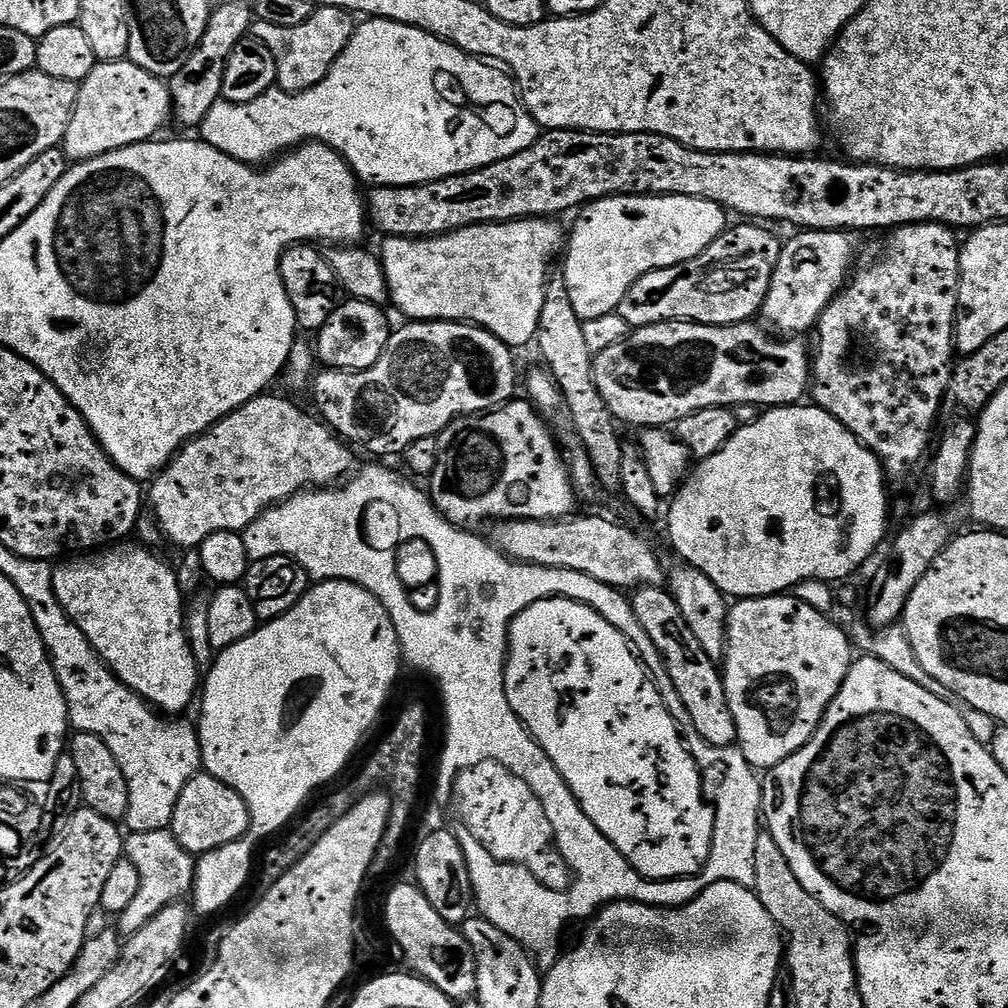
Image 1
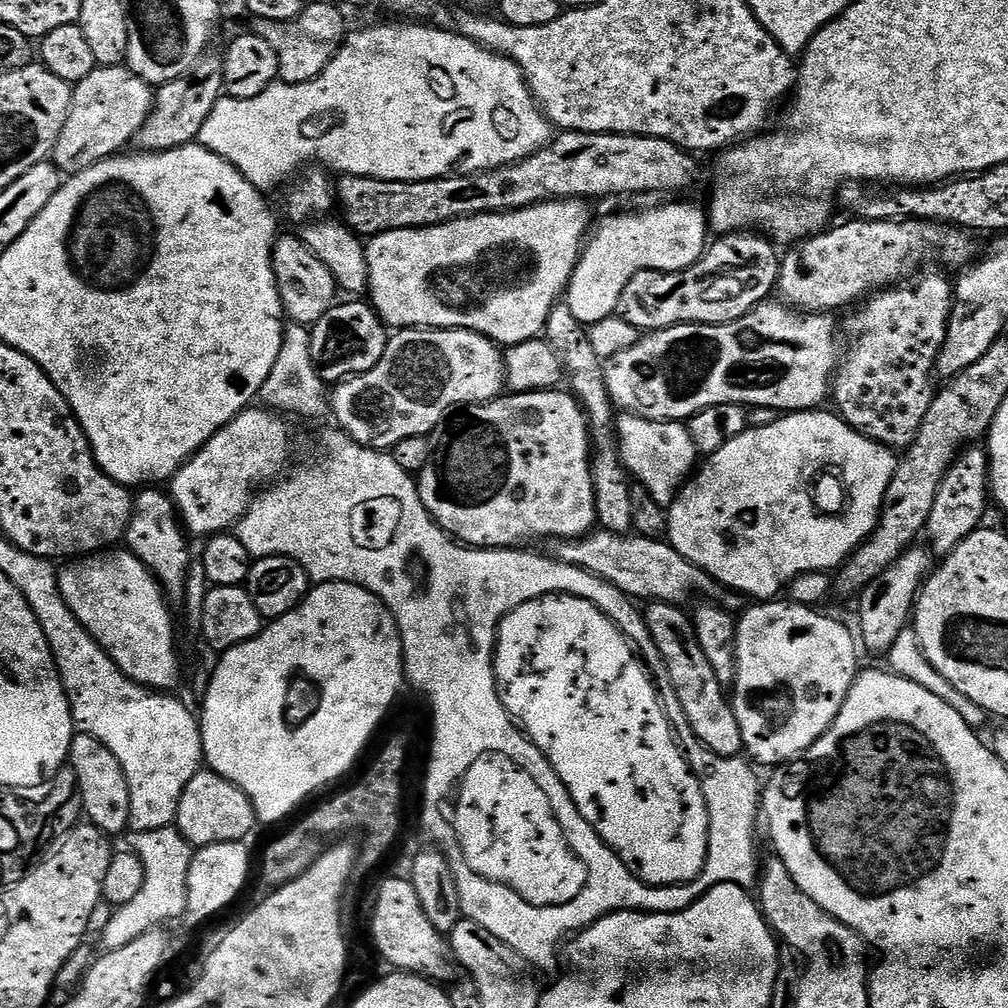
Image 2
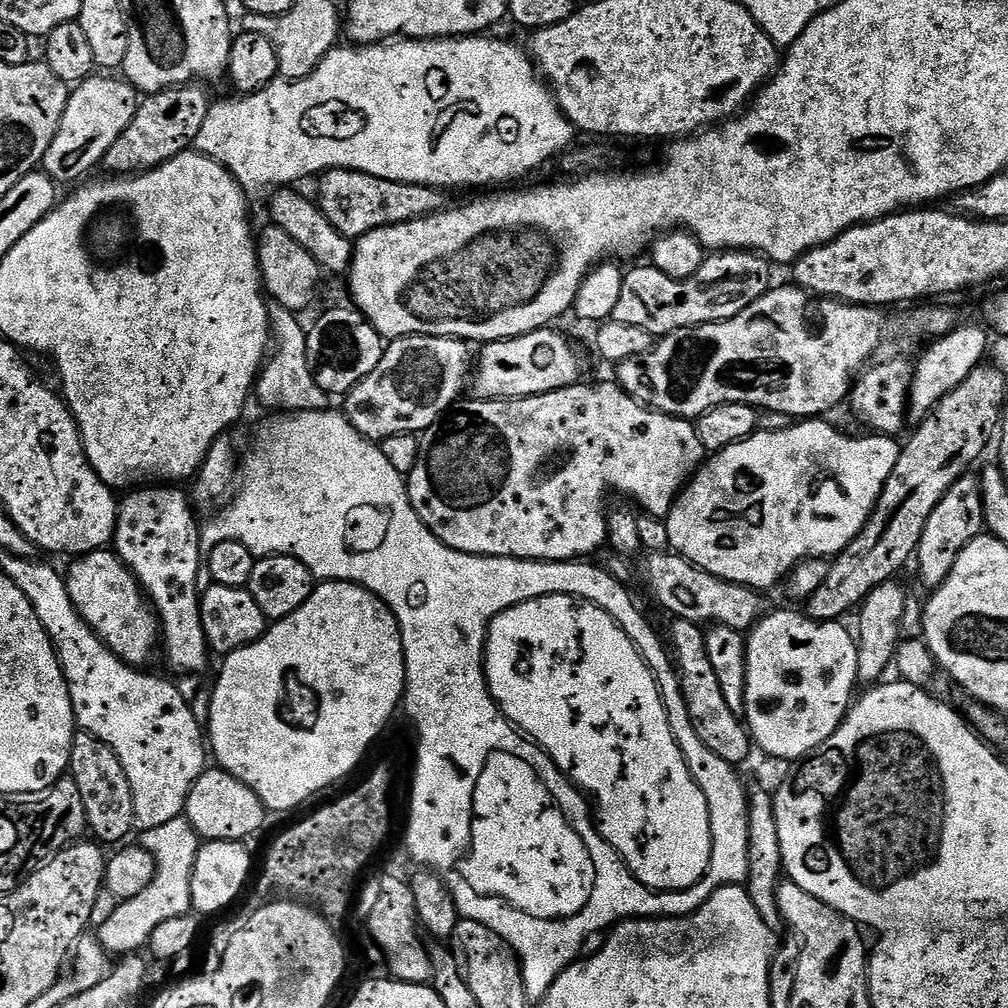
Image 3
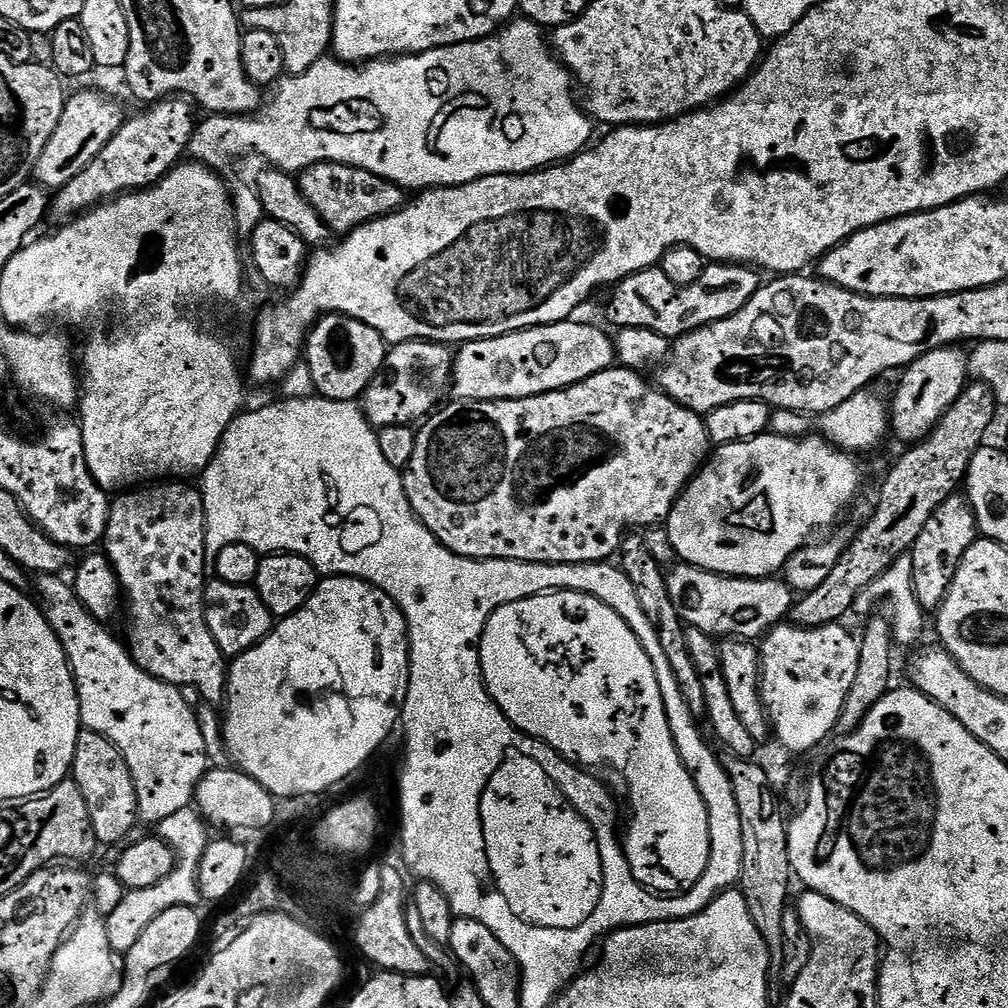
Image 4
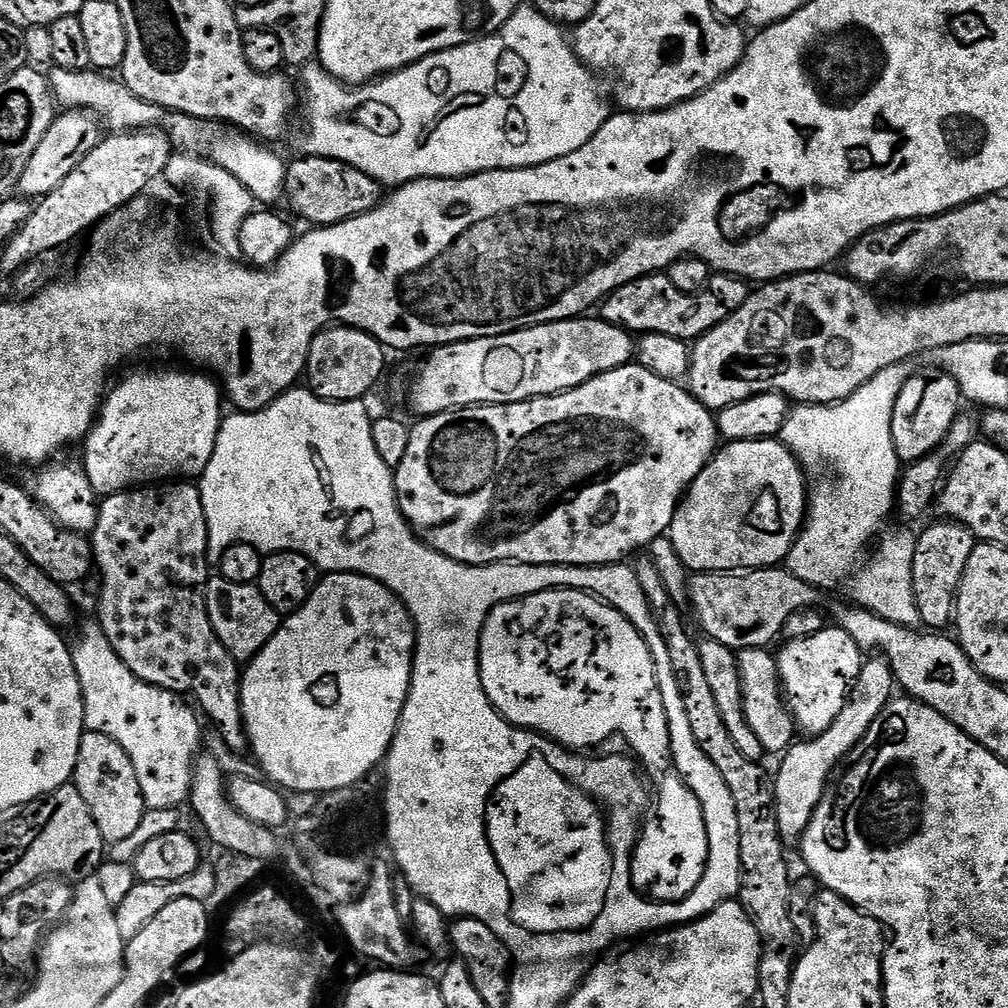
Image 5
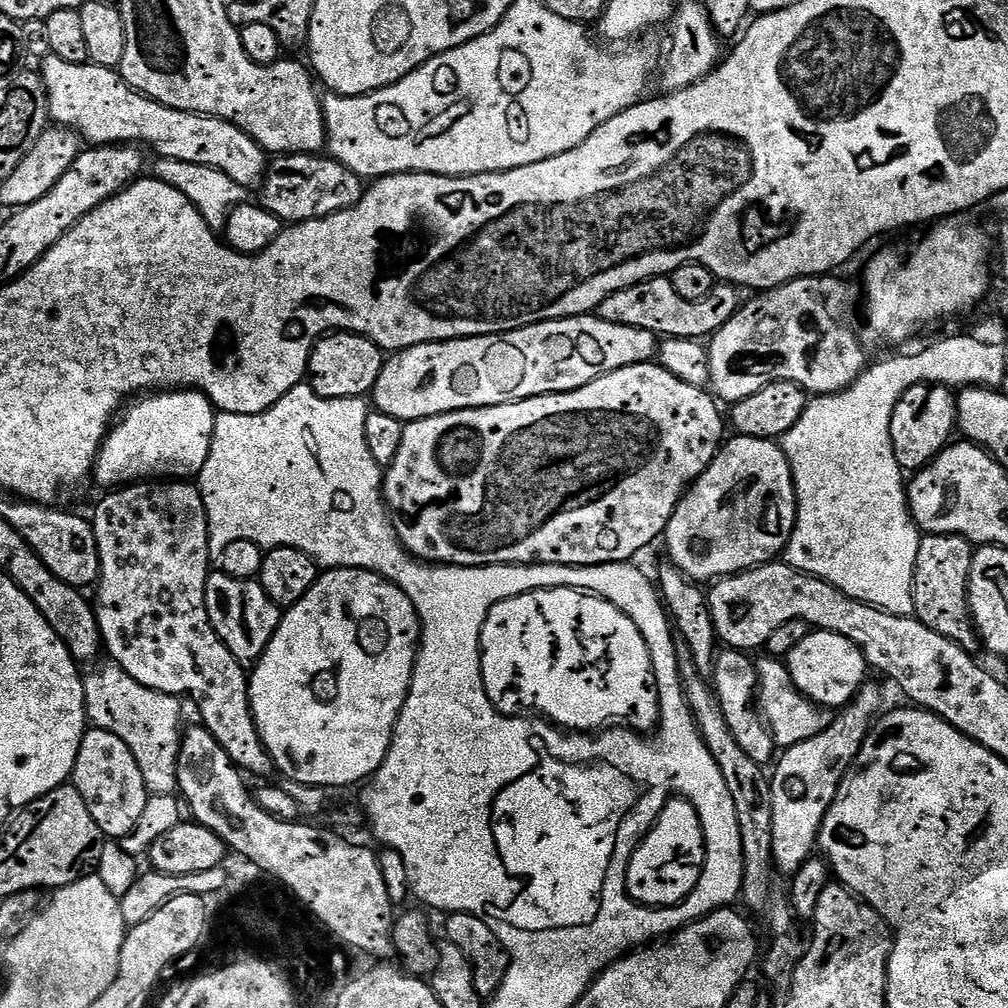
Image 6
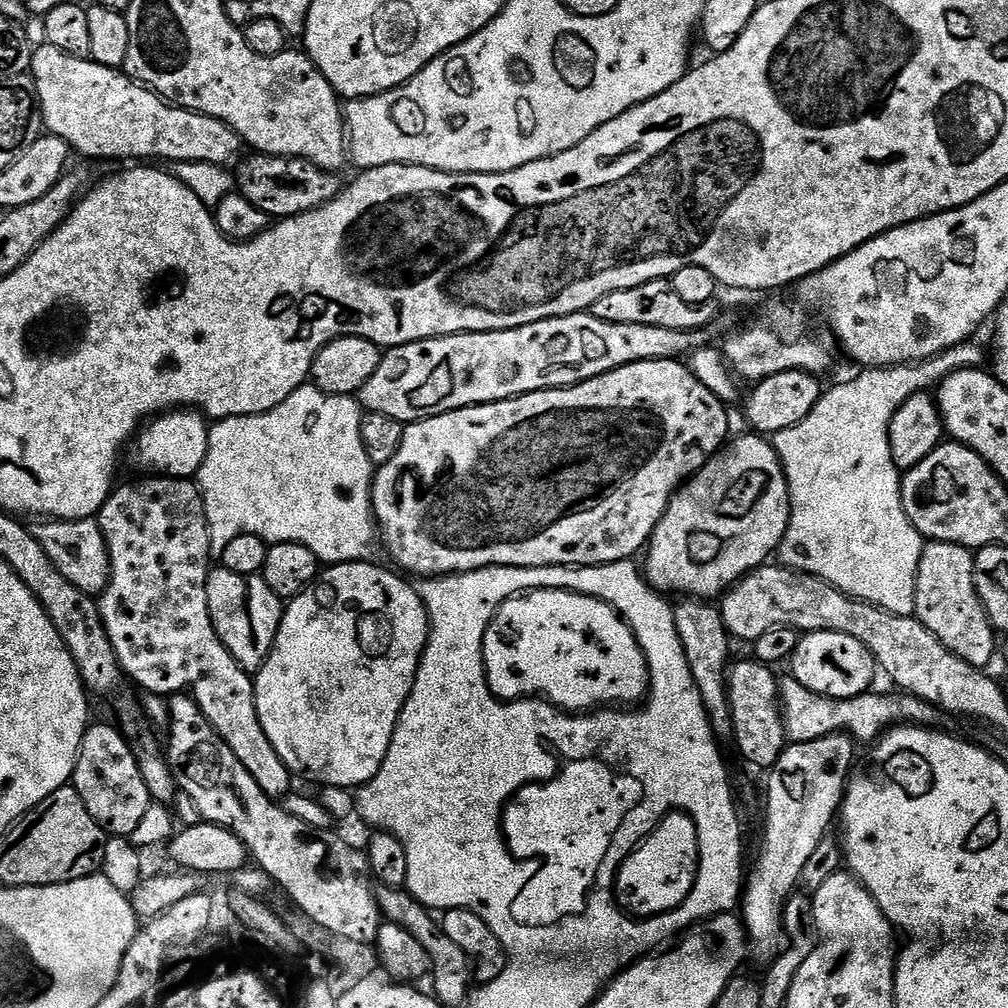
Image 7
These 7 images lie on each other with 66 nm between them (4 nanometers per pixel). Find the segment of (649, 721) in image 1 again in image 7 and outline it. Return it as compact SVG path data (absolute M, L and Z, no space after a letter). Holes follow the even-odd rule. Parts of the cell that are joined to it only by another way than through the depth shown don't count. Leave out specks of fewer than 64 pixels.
M540 590L535 593L536 604L540 609L537 612L524 612L523 595L513 596L507 600L502 607L496 611L496 616L490 622L490 626L484 635L484 672L488 676L488 685L490 690L499 700L526 700L529 698L543 698L549 704L555 704L557 708L563 711L571 712L588 712L604 706L606 702L634 702L639 703L646 695L650 687L648 678L648 664L645 661L644 652L637 642L636 636L629 626L620 617L619 612L615 612L610 605L604 604L598 598L593 596L580 596L577 592L565 592L560 590L544 591ZM661 826L651 832L626 861L628 888L619 889L618 900L631 915L637 918L659 916L662 912L671 912L672 909L679 908L690 894L697 876L700 875L700 833L692 826L687 826L688 828L668 827Z

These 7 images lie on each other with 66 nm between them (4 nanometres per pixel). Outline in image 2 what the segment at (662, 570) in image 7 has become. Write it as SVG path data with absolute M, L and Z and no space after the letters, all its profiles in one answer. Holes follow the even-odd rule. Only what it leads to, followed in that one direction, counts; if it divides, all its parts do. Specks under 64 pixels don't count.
M824 411L790 412L777 415L774 422L768 424L760 422L757 428L756 425L749 426L742 434L738 434L738 438L730 438L726 446L719 448L713 456L707 457L681 488L676 501L667 509L667 543L671 544L674 550L678 550L678 554L682 554L684 560L689 560L694 566L701 568L706 575L712 577L717 585L737 594L743 594L745 597L756 596L752 598L760 602L768 602L779 597L797 576L807 572L831 573L839 569L840 565L856 551L857 546L863 544L868 539L868 535L876 529L876 520L880 517L880 507L890 486L890 478L896 469L898 456L893 449L874 442L858 430L854 430L835 411Z

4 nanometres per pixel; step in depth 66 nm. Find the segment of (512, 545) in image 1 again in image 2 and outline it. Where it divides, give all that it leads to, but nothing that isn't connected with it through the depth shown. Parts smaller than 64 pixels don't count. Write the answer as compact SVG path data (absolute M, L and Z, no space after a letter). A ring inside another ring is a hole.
M593 530L579 540L555 541L551 547L550 552L555 559L613 584L619 592L637 601L661 600L680 606L685 603L684 592L701 592L704 598L712 598L718 591L718 585L712 577L689 560L684 560L682 554L678 554L678 550L674 550L663 539L651 540L648 536L635 534L619 536L613 532Z

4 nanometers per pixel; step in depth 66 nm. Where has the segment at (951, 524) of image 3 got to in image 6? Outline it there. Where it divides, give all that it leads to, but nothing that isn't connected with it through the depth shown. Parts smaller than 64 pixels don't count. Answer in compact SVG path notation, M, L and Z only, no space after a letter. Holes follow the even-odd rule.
M921 535L918 562L914 566L912 593L916 607L915 619L930 626L930 630L942 634L942 638L950 638L950 642L976 654L981 651L982 645L976 634L976 626L972 623L972 607L968 605L968 579L973 551L972 541L961 536Z

